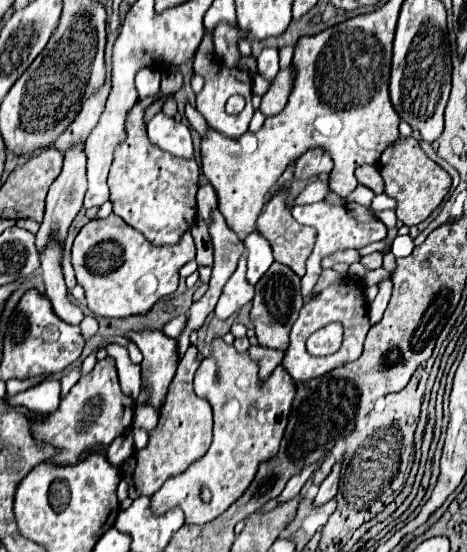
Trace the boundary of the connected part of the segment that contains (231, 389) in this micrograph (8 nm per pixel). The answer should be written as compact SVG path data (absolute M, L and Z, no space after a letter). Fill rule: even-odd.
M222 338L212 342L212 356L202 360L196 378L194 392L206 398L214 410L214 440L206 456L194 462L186 472L172 476L152 496L154 514L162 514L174 506L180 506L186 516L186 524L206 524L228 510L252 484L258 466L276 456L284 428L288 424L290 404L294 400L294 382L280 364L270 378L258 378L258 364L248 352L236 352L234 346L224 344ZM206 486L212 492L210 504L200 500L200 488Z

